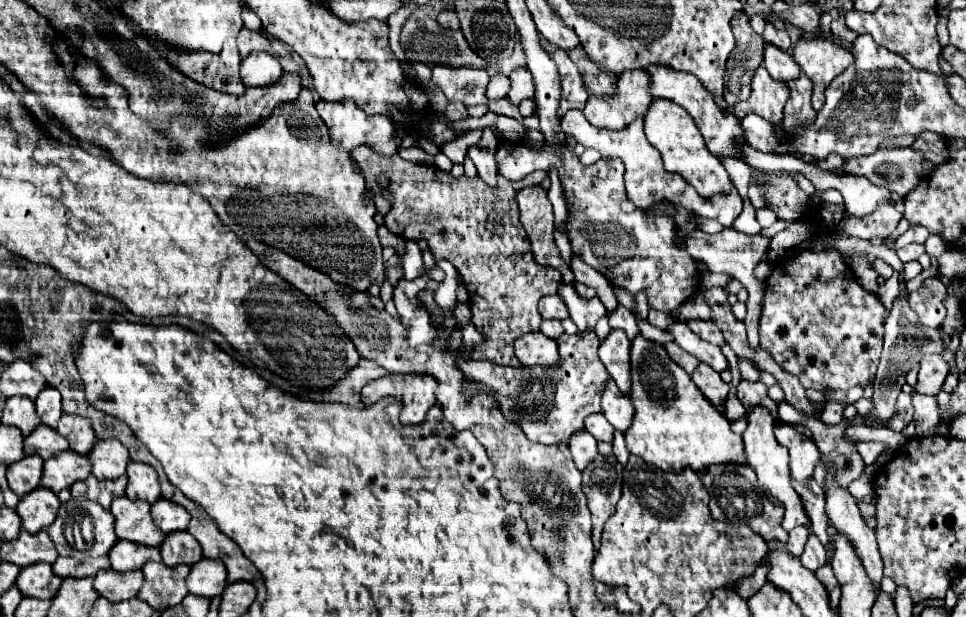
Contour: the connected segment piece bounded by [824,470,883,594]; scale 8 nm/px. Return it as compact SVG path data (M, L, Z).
M829 470L825 475L825 494L827 494L827 516L831 520L831 524L843 534L849 538L849 542L853 544L857 556L861 558L865 570L867 570L867 576L871 578L877 594L881 592L881 580L883 580L883 560L879 556L879 550L877 550L877 540L875 540L875 532L863 522L861 518L861 512L857 508L857 502L855 498L849 494L847 488L841 488L835 484L835 474L833 470Z

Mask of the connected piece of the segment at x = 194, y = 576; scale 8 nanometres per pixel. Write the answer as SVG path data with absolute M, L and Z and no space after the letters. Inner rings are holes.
M203 558L199 564L191 566L191 574L187 576L187 588L191 594L213 598L221 596L227 586L227 570L221 560Z

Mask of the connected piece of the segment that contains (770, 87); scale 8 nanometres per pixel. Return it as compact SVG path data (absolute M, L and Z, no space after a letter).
M759 66L759 70L755 72L755 78L751 82L751 98L735 104L733 108L727 108L729 114L743 118L749 114L757 114L773 124L781 124L783 120L783 106L789 98L789 88L783 82L777 82L769 76L769 72Z

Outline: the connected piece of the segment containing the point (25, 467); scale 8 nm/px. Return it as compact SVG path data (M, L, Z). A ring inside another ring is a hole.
M25 456L23 460L19 460L7 468L9 486L19 498L39 486L41 474L43 474L41 456Z

